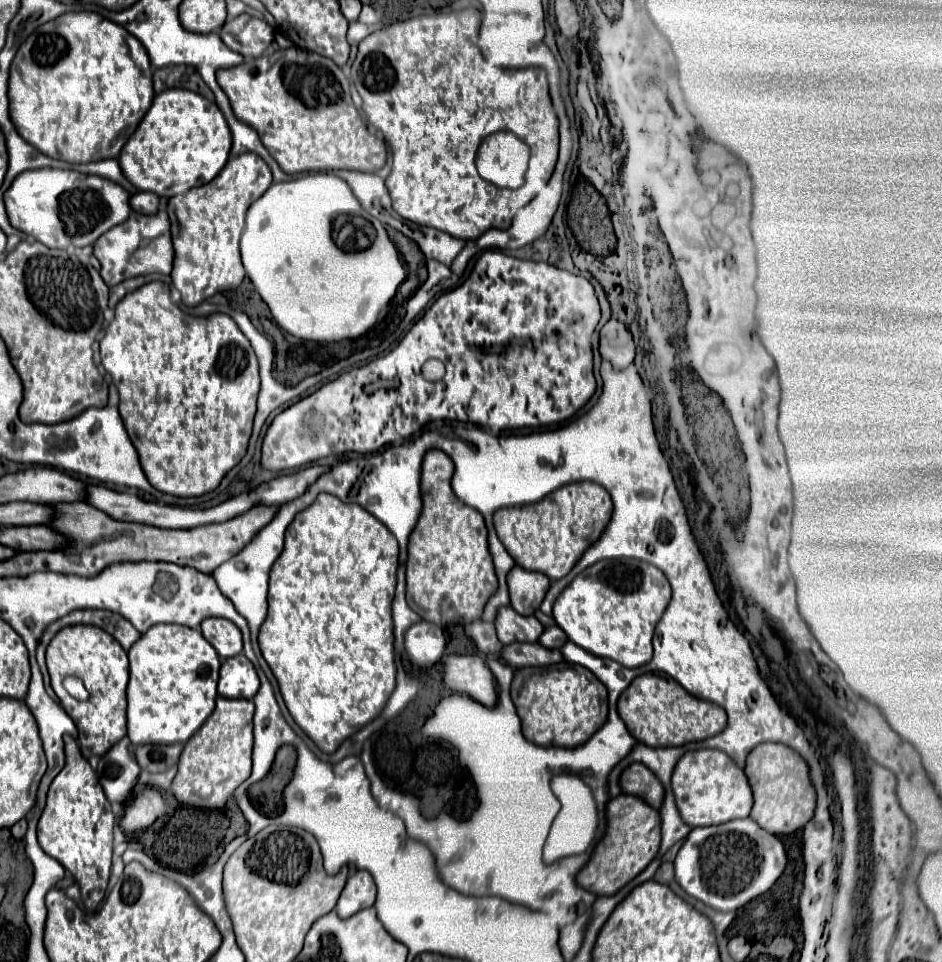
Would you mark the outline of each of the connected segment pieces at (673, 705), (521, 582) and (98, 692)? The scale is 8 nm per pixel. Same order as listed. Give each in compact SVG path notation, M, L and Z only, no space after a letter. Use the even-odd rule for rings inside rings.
M645 673L621 693L617 711L625 721L629 733L649 747L673 747L691 741L703 741L721 733L727 725L725 709L689 695L675 679L657 673Z
M515 565L507 575L507 587L511 607L519 615L533 615L549 589L549 577Z
M95 625L63 627L47 647L47 669L51 675L51 687L61 701L61 707L79 729L79 747L85 757L103 755L109 747L113 747L113 743L125 737L125 689L129 681L129 660L127 651L117 643L117 639L113 639L113 635ZM65 675L75 675L85 681L89 703L75 701L63 689Z

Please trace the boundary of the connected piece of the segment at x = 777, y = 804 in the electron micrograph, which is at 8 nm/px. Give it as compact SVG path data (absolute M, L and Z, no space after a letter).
M761 743L745 763L745 775L753 791L751 819L769 833L787 835L801 829L815 811L815 789L809 781L809 767L793 749L779 743Z

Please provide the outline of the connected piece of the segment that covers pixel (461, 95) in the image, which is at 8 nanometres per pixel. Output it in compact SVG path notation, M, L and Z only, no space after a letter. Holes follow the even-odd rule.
M473 7L443 13L411 17L387 25L359 43L355 61L351 63L351 81L363 99L363 113L373 129L377 129L393 151L391 173L385 185L391 195L393 209L407 221L441 229L457 239L477 239L487 229L507 229L515 213L525 207L537 191L549 181L559 149L559 121L549 99L545 71L529 69L499 69L487 66L477 49L481 13ZM497 131L513 131L527 141L531 149L525 185L511 191L499 189L483 179L475 169L475 153L481 141Z

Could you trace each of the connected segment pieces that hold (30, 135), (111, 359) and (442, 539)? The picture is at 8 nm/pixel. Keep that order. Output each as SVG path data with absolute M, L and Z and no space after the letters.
M73 11L37 27L17 49L9 77L9 115L17 133L41 153L69 163L117 157L153 101L147 51L121 25L93 11Z
M153 281L147 283L139 289L135 289L133 293L125 295L117 307L115 307L115 317L109 323L105 337L101 339L101 365L105 367L105 371L111 375L113 385L119 391L119 415L125 423L127 435L133 443L133 447L139 453L139 461L141 467L149 479L149 483L169 495L175 497L199 497L203 493L213 491L221 479L225 477L225 473L229 469L233 469L241 457L247 451L247 443L251 437L251 427L253 427L253 415L255 415L255 401L257 401L257 393L259 393L259 367L257 367L257 357L253 353L253 347L249 345L247 337L239 331L237 323L223 313L213 313L207 317L191 317L187 313L183 313L169 297L169 287L163 281Z
M429 449L421 467L421 499L423 509L415 529L409 535L407 555L407 599L409 605L427 621L437 625L463 625L481 617L489 595L497 589L497 577L491 555L487 551L487 527L483 517L473 507L461 503L451 491L453 461L441 449Z

